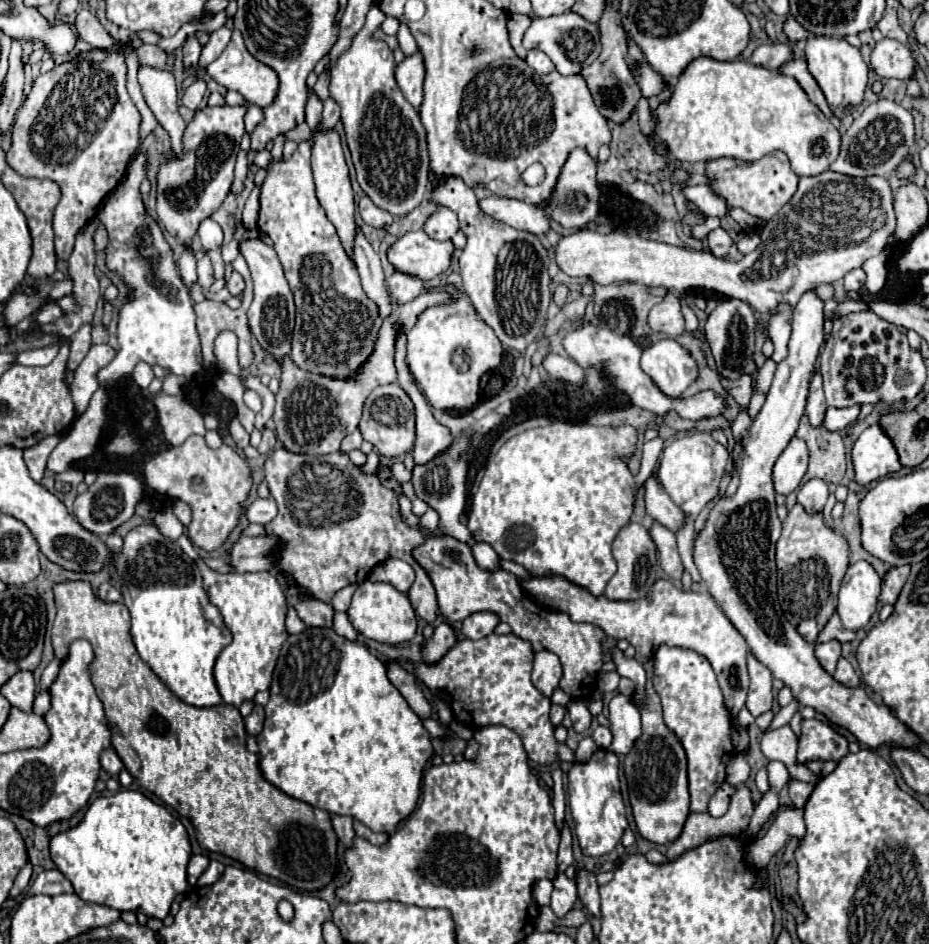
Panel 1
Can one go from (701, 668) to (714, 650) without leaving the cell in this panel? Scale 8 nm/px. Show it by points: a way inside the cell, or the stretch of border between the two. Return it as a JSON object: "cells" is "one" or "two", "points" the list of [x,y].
{"cells":"two","points":[[669,646],[690,649],[699,653],[699,655],[703,655],[711,663],[725,700]]}

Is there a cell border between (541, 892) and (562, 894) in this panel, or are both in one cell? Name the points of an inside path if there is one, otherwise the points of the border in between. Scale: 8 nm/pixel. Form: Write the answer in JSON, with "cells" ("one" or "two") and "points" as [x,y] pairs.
{"cells":"two","points":[[550,906],[551,893],[554,889],[554,885],[552,884],[552,882]]}

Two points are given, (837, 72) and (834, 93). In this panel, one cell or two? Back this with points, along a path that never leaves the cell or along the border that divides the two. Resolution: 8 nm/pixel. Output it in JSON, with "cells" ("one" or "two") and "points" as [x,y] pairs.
{"cells":"one","points":[[839,84]]}

